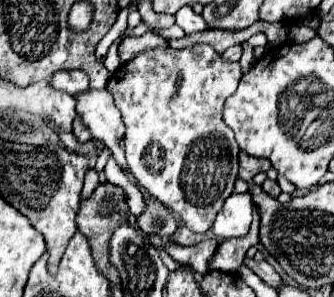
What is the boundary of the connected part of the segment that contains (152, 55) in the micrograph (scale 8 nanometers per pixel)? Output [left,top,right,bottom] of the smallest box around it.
[107,43,239,233]

